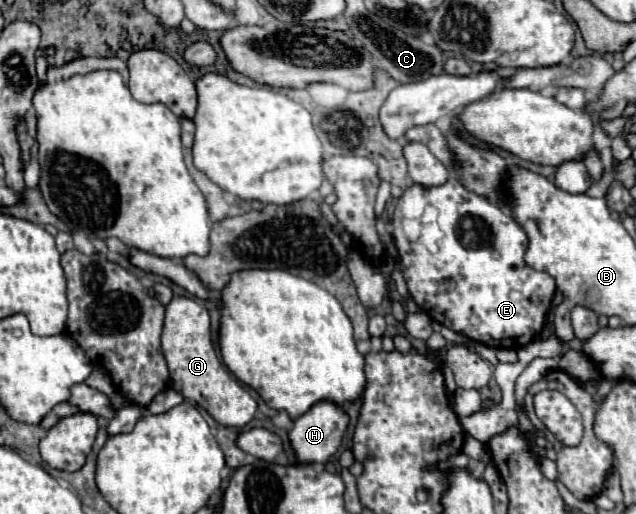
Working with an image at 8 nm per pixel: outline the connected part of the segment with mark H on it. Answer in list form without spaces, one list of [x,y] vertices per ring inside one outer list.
[[[329,400],[315,402],[305,414],[301,414],[295,420],[293,428],[289,430],[289,438],[295,448],[297,458],[301,462],[309,462],[309,464],[325,464],[339,450],[347,426],[349,426],[349,414],[343,406],[329,402]]]

